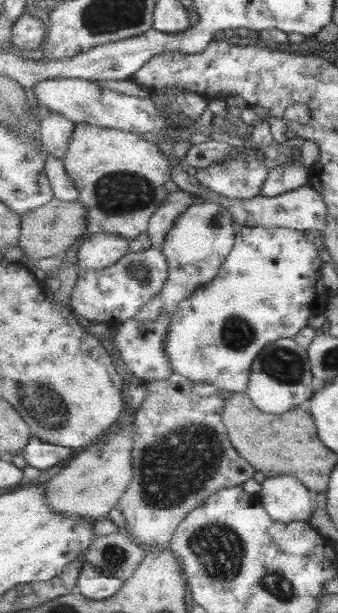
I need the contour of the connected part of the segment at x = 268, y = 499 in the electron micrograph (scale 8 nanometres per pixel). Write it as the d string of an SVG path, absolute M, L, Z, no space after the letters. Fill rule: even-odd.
M295 475L265 478L261 486L265 510L279 522L308 522L315 512L313 492Z

